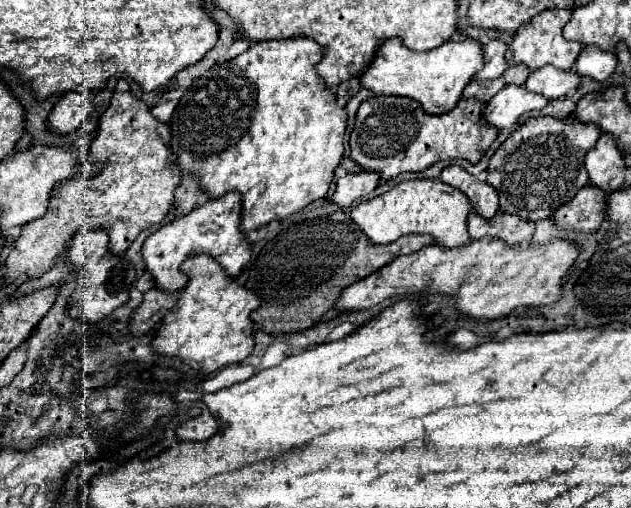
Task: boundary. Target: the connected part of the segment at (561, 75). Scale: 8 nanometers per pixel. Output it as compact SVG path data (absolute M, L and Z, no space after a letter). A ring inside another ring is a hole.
M545 66L529 74L525 88L529 92L537 92L545 96L547 100L557 100L557 98L563 98L571 88L577 88L579 82L581 82L581 76L573 68L561 70L561 68Z

